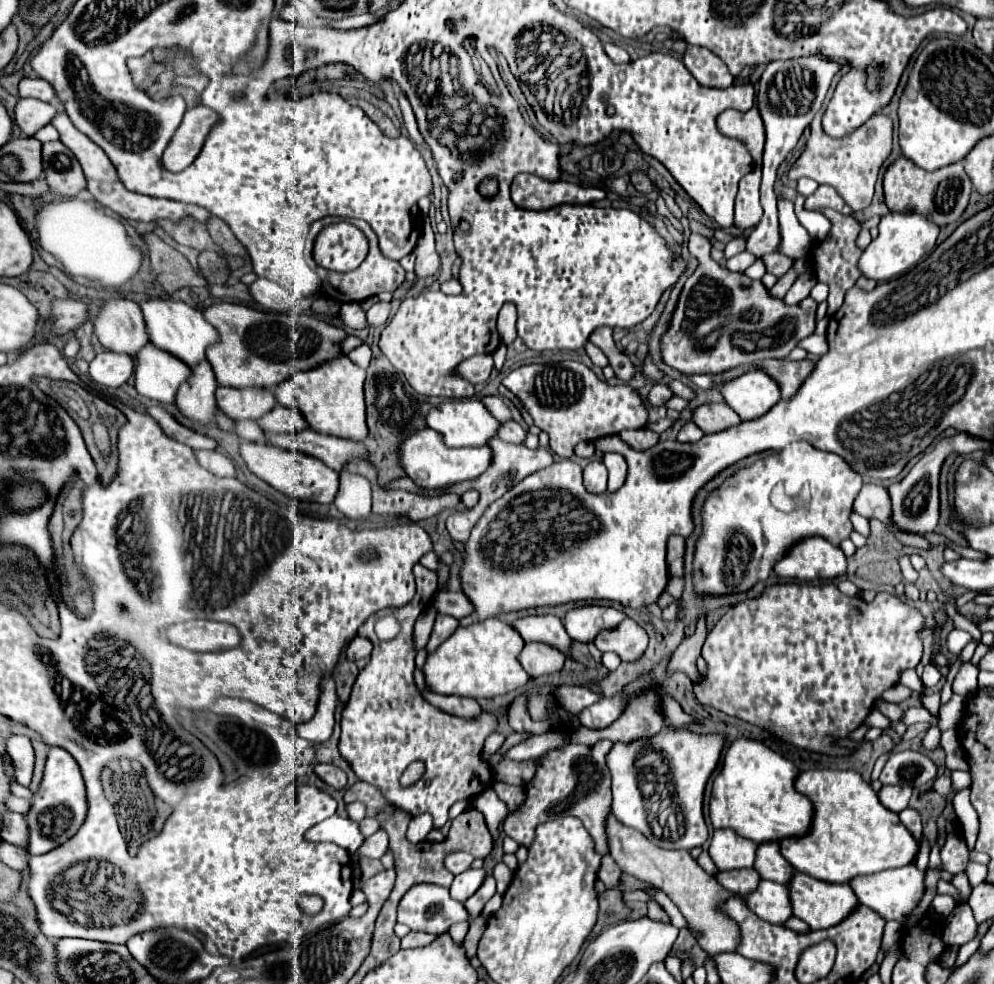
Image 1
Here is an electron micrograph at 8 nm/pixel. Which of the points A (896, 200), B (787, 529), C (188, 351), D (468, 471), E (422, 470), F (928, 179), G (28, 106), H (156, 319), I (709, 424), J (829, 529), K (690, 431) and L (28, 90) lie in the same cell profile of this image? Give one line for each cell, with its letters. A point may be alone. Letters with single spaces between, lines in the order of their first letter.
A F
B J
C H
D E
G
I
K
L

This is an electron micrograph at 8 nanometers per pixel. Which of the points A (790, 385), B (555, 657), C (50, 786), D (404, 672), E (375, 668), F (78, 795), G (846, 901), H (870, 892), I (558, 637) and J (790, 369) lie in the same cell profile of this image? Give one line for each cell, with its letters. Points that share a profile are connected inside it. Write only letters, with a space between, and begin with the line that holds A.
A J
B
C F
D E
G
H
I

